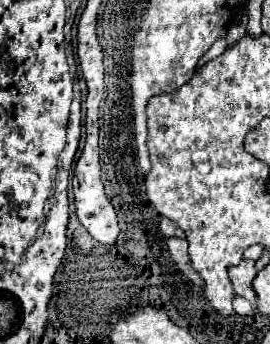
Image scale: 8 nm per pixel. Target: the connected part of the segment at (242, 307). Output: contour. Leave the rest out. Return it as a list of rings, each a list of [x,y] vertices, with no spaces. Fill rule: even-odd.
[[[235,295],[233,297],[232,303],[233,303],[233,309],[237,314],[242,315],[242,316],[254,315],[253,306],[248,300],[245,300],[242,297]]]

